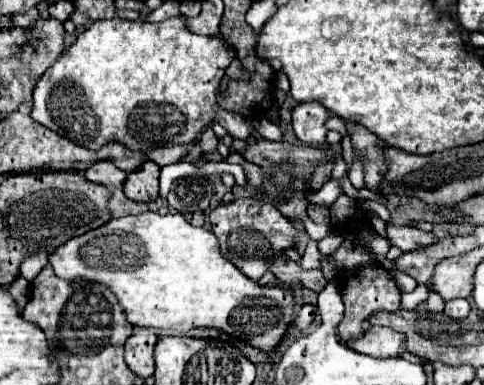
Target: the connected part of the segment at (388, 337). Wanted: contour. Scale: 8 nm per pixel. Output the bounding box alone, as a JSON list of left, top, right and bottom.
[347,327,429,363]

